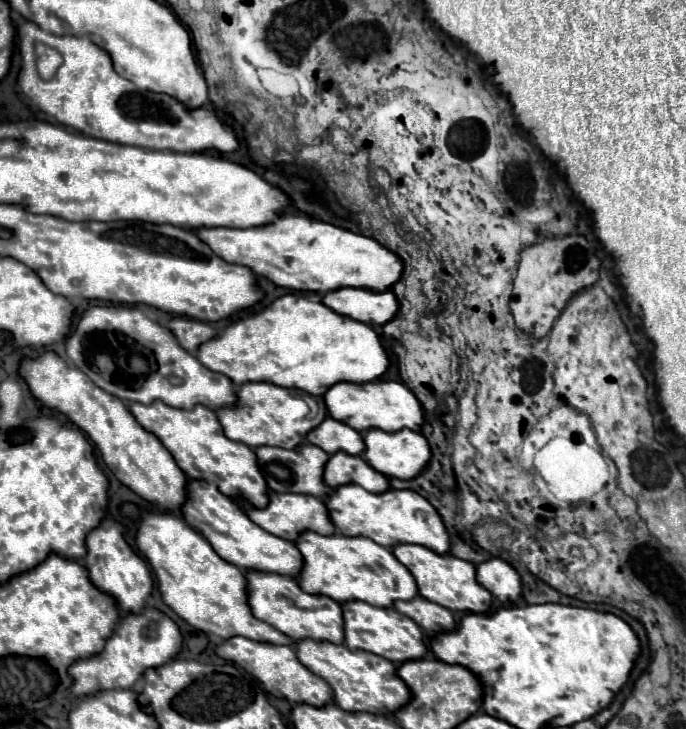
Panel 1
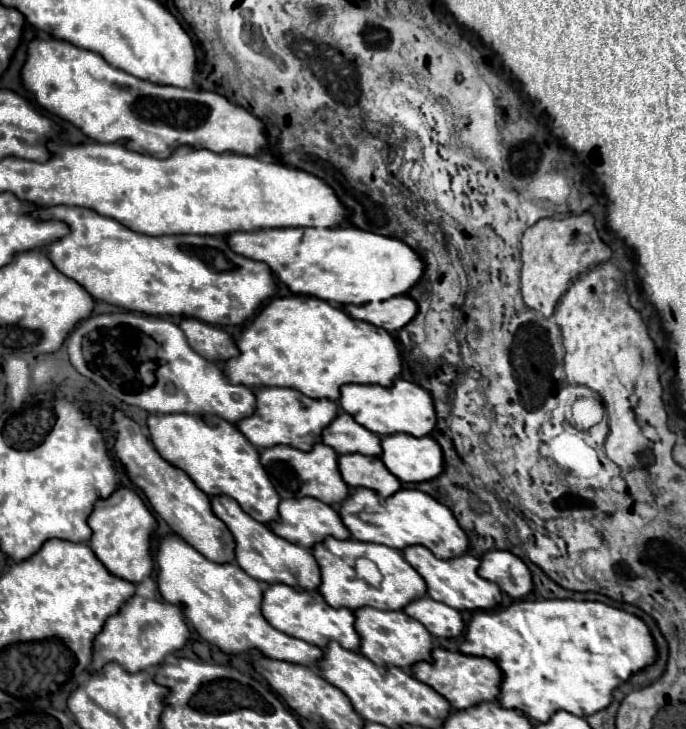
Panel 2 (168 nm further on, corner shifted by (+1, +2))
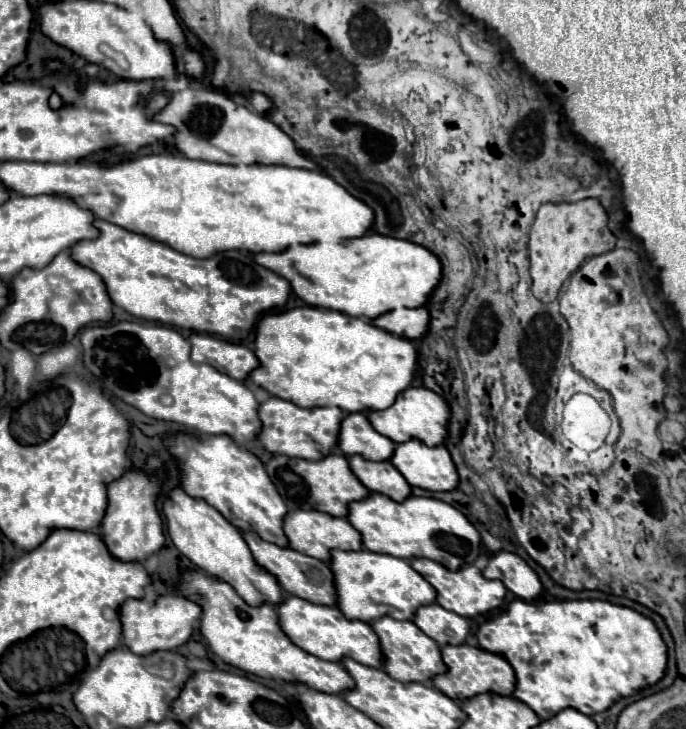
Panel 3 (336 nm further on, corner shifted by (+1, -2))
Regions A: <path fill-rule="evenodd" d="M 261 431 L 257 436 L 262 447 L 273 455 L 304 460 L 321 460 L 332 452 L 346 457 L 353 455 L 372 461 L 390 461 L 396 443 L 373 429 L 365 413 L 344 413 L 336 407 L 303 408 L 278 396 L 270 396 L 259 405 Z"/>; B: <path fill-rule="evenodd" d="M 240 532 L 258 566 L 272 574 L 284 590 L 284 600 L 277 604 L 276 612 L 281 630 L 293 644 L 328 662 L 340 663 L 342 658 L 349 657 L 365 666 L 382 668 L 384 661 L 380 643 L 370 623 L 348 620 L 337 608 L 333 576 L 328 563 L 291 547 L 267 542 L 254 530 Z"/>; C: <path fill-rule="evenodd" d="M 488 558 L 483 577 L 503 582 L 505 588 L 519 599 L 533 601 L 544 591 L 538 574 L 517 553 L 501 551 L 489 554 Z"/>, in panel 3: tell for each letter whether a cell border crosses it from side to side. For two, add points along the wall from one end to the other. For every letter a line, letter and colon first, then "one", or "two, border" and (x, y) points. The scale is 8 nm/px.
A: two, border (346, 413), (339, 425), (335, 451)
B: two, border (285, 594), (296, 595), (314, 603), (335, 605)
C: one

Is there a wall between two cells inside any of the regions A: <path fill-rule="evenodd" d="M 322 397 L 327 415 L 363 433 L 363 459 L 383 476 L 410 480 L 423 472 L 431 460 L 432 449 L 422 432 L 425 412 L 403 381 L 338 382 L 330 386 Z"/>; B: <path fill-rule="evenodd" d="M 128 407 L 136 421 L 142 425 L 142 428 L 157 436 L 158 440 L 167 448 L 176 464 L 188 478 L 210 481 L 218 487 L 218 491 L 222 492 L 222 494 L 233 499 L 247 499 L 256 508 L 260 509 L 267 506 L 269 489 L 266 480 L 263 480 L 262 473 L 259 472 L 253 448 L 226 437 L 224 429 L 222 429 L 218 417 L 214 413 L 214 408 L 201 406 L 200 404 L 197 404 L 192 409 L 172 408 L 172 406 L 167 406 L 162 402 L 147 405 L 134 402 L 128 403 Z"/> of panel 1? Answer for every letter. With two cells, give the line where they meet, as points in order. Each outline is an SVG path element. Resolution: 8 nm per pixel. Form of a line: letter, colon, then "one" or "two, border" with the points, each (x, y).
A: two, border (421, 431), (406, 427), (396, 431), (385, 431), (377, 427), (369, 427), (363, 433)
B: one

